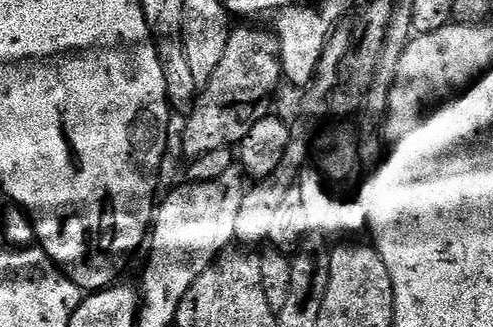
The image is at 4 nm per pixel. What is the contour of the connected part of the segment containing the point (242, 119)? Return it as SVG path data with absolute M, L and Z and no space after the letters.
M234 27L227 38L227 46L223 49L223 59L215 66L215 74L198 91L192 108L188 109L185 120L185 133L181 136L181 148L196 158L203 154L211 154L211 150L232 149L240 145L247 134L251 134L251 126L259 122L269 111L269 95L283 84L281 67L281 41L276 32L265 28Z

